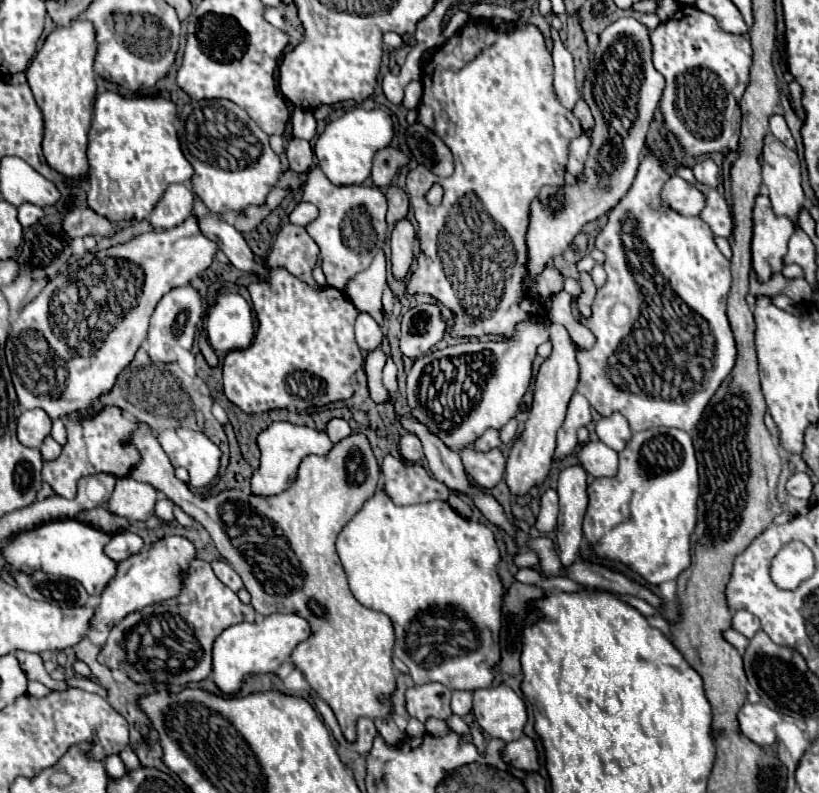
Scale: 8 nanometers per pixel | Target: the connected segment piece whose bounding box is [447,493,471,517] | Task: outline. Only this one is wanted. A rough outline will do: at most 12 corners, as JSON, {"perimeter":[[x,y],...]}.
{"perimeter":[[455,493],[447,503],[461,515],[471,517],[471,507],[461,501]]}

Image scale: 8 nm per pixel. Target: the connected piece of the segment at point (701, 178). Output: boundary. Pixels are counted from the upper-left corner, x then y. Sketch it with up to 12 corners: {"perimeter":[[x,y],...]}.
{"perimeter":[[703,159],[693,169],[703,185],[719,185],[719,169],[711,159]]}

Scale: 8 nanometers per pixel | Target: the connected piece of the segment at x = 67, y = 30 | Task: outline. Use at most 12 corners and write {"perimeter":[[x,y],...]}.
{"perimeter":[[95,25],[47,35],[25,71],[45,121],[43,155],[89,173]]}

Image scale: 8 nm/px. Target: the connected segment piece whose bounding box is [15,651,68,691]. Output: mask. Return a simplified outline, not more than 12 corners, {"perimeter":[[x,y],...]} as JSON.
{"perimeter":[[17,651],[27,679],[51,690],[63,691],[64,680],[53,681],[37,653]]}

